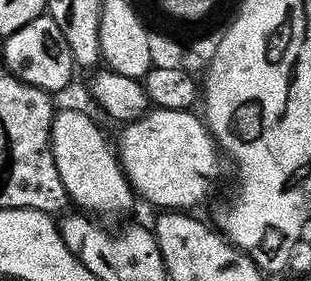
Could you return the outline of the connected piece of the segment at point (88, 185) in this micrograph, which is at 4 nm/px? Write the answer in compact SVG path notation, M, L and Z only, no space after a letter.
M58 110L54 114L51 153L55 157L55 169L59 169L59 181L63 181L70 200L81 206L78 208L94 217L125 215L132 209L135 192L125 178L118 152L109 148L100 125L87 112Z

